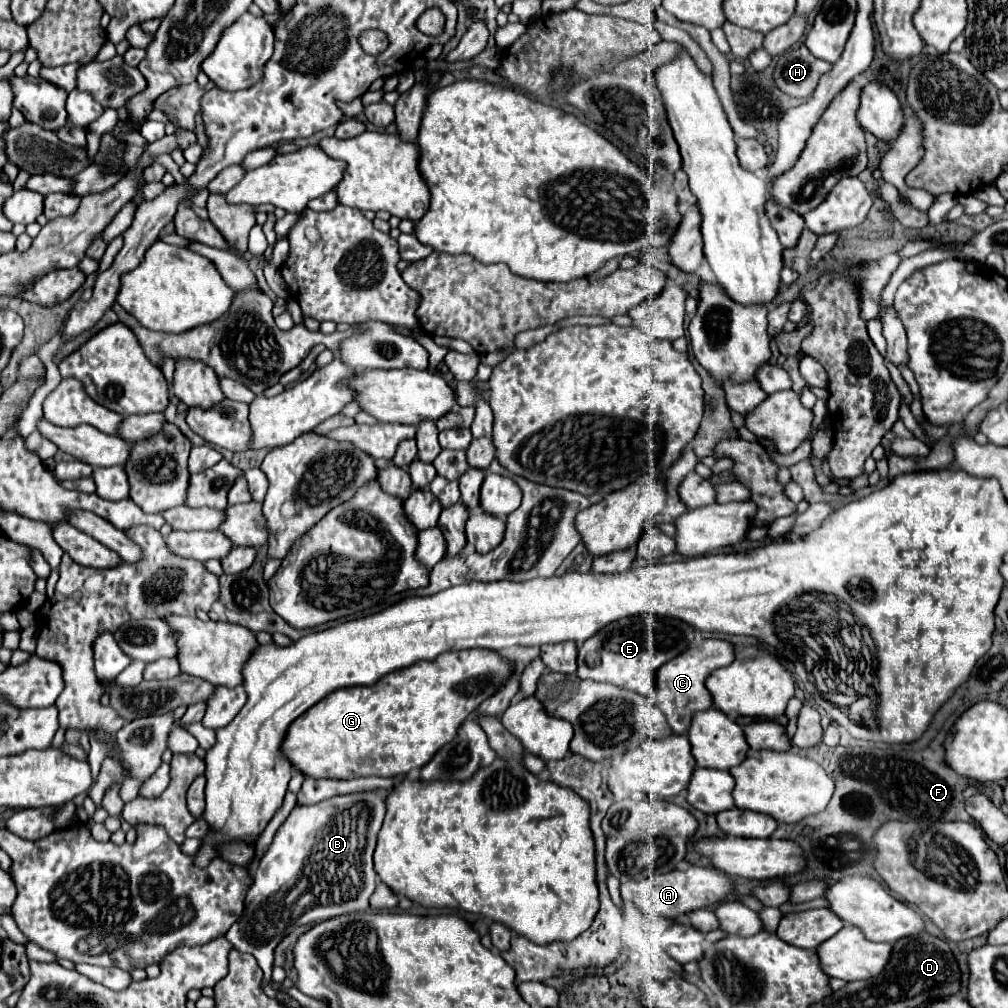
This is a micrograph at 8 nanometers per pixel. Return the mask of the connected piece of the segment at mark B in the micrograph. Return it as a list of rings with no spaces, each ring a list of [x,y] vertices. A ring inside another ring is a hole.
[[[379,789],[367,793],[339,795],[315,805],[295,805],[289,817],[277,829],[267,853],[253,869],[253,885],[245,895],[243,915],[233,923],[233,927],[225,935],[233,945],[233,949],[249,953],[257,959],[267,979],[271,979],[273,949],[285,935],[289,935],[301,925],[325,921],[343,913],[369,909],[369,897],[377,887],[377,873],[373,869],[373,851],[377,833],[385,817],[385,797],[387,793]]]

